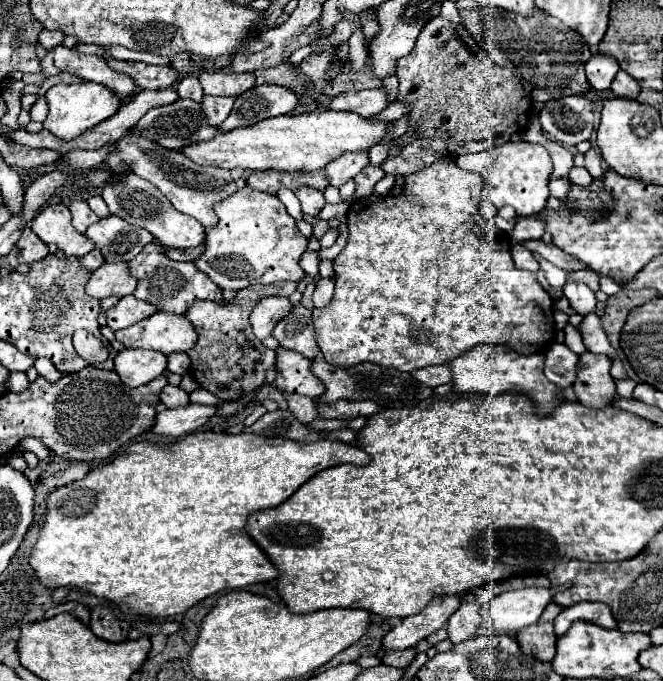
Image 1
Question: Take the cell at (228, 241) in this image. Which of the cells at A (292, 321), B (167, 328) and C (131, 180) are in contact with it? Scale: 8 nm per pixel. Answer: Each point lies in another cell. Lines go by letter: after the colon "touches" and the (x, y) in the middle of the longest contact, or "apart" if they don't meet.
A: apart
B: apart
C: touches (204, 235)

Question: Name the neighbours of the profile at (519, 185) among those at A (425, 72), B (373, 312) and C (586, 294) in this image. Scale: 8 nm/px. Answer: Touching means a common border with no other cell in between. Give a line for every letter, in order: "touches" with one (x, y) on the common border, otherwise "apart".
A: touches (481, 150)
B: touches (471, 172)
C: apart

